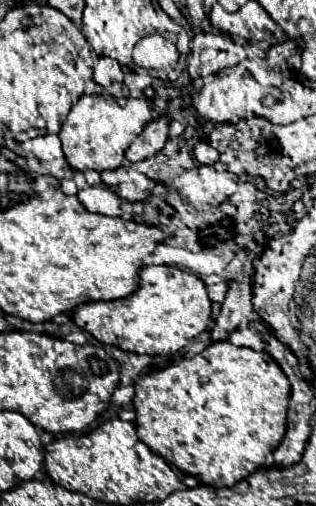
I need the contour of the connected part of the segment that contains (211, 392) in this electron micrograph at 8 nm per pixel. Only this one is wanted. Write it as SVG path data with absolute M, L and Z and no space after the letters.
M214 341L202 355L182 359L160 371L142 375L134 399L140 441L180 471L202 477L206 485L232 487L258 471L266 457L282 443L286 433L286 411L290 405L290 383L280 365L264 351Z

